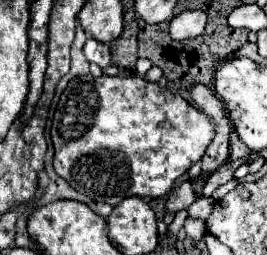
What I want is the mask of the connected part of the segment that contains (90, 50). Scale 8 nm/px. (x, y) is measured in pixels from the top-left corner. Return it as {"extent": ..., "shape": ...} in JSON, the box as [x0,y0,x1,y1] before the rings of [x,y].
{"extent":[83,39,111,69],"shape":[[[87,39],[83,51],[85,51],[85,57],[89,63],[97,63],[101,69],[111,65],[111,51],[105,43],[101,43],[97,39]]]}

